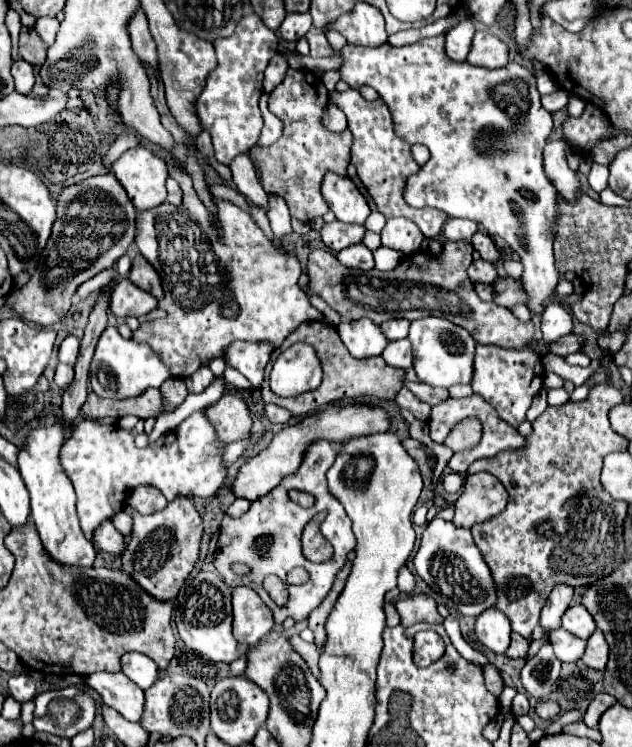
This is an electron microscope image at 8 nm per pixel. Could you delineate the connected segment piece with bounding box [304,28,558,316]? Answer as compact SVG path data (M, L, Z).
M318 28L308 30L308 34L306 34L304 38L308 40L310 46L312 46L312 42L316 42L316 48L310 50L309 55L311 57L322 58L340 56L340 58L344 58L344 62L342 62L342 66L338 68L338 72L340 72L341 80L344 80L348 86L360 88L360 86L368 84L368 86L372 86L372 88L380 94L380 98L382 98L382 100L388 104L388 108L390 108L390 114L392 114L392 120L394 120L396 136L400 136L400 138L402 138L404 142L408 142L408 144L424 144L424 146L430 150L432 158L422 166L420 174L414 174L412 178L408 178L408 186L406 186L406 192L404 192L406 202L408 202L410 206L414 206L414 208L426 208L426 206L430 206L430 208L438 208L438 210L442 210L442 212L446 212L448 216L454 216L454 218L476 220L478 224L482 224L482 226L488 230L490 236L496 234L496 236L504 238L504 240L508 242L508 246L520 256L520 262L522 262L522 266L524 266L524 272L522 272L522 286L524 286L524 290L526 290L528 296L530 296L528 308L530 308L532 314L540 316L540 314L542 314L542 304L544 304L550 296L554 296L556 284L558 284L558 272L556 272L556 268L554 268L554 254L552 254L552 240L554 240L552 226L554 226L554 220L556 220L556 188L554 188L552 182L548 180L548 176L546 176L546 172L544 172L544 160L542 160L542 150L544 150L544 146L546 146L546 142L548 142L548 136L550 136L554 124L552 124L550 112L546 112L546 110L542 108L542 104L540 104L540 94L538 94L538 90L536 90L536 78L534 78L534 74L532 74L530 70L526 70L524 66L516 64L516 62L510 62L508 66L504 66L504 68L494 68L494 70L482 68L482 66L472 66L470 62L456 62L456 60L448 58L448 54L446 54L446 50L444 50L444 34L434 36L434 38L424 38L424 40L418 40L416 44L408 44L408 46L400 46L400 48L390 46L390 44L382 44L382 46L376 46L376 48L364 48L364 46L348 44L348 46L344 46L344 48L340 48L340 50L333 50L326 40L324 32L318 30Z

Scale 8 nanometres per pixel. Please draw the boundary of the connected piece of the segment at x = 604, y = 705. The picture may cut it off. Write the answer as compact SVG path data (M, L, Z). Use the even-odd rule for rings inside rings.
M606 692L596 694L596 696L592 698L592 702L590 702L590 706L588 706L588 710L586 710L586 714L584 714L582 720L586 722L586 726L598 728L600 716L602 716L610 706L614 706L614 704L616 704L616 698L612 698L610 694L606 694Z

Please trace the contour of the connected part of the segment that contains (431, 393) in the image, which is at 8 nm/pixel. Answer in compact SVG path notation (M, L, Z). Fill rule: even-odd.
M408 382L404 384L406 388L410 388L422 402L428 402L428 404L442 404L450 398L448 390L440 390L440 388L432 388L428 384L422 384L422 382Z

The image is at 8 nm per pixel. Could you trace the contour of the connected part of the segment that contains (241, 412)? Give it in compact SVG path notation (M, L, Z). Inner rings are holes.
M224 394L216 404L208 408L208 418L216 426L222 442L236 442L236 438L250 436L252 418L248 406L236 394Z

